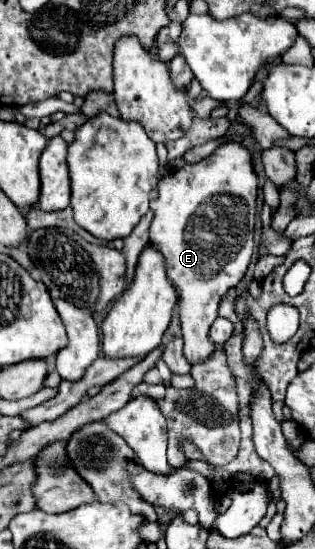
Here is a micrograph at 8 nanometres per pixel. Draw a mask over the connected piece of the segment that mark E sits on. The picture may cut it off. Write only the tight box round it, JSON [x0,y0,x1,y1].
[151,144,257,364]

